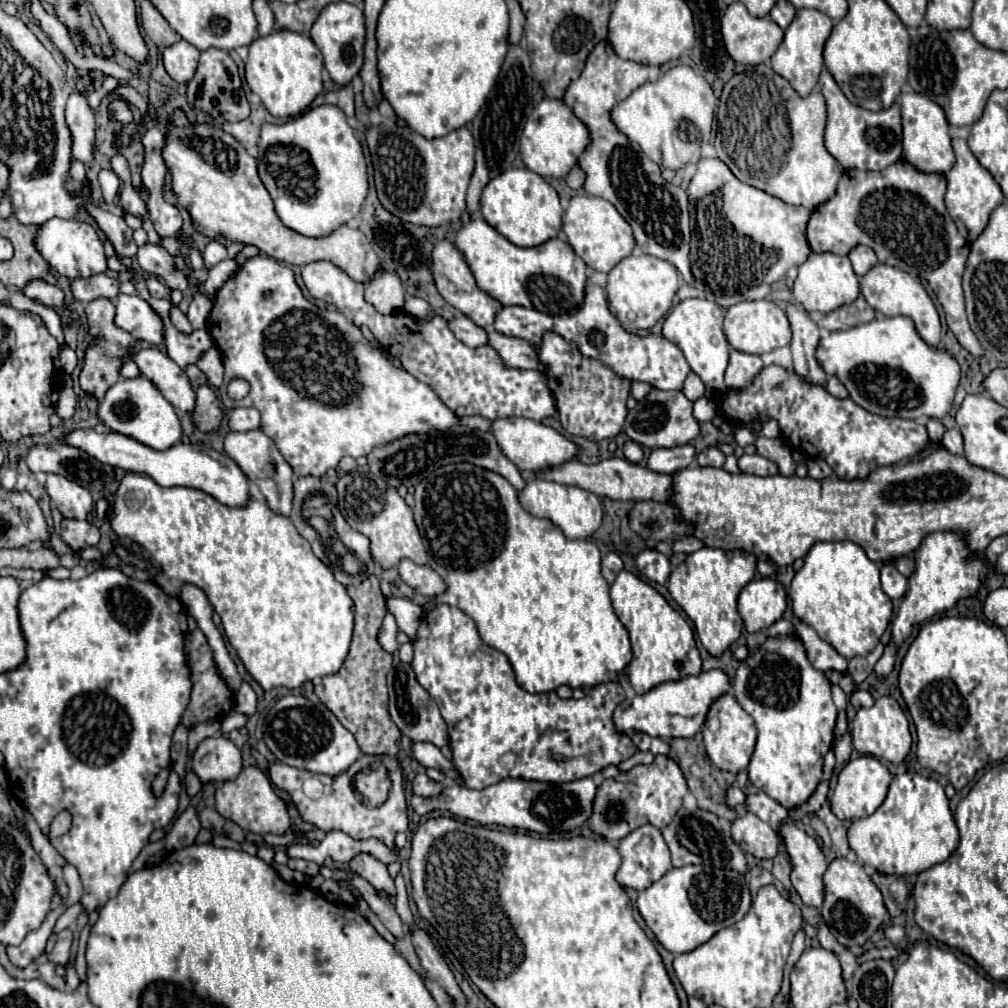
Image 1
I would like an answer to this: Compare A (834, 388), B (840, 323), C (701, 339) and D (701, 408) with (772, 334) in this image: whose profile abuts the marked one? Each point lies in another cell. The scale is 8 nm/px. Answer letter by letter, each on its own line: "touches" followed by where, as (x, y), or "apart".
A: apart
B: apart
C: touches (723, 331)
D: apart

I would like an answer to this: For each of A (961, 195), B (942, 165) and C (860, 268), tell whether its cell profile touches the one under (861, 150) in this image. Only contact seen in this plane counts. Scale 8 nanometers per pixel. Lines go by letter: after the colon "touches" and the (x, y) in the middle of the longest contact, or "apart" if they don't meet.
A: apart
B: touches (901, 128)
C: apart

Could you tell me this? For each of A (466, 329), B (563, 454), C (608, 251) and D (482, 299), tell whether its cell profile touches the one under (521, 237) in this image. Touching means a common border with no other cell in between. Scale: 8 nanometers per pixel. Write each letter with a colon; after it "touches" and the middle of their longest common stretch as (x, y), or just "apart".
A: apart
B: apart
C: touches (561, 219)
D: apart

